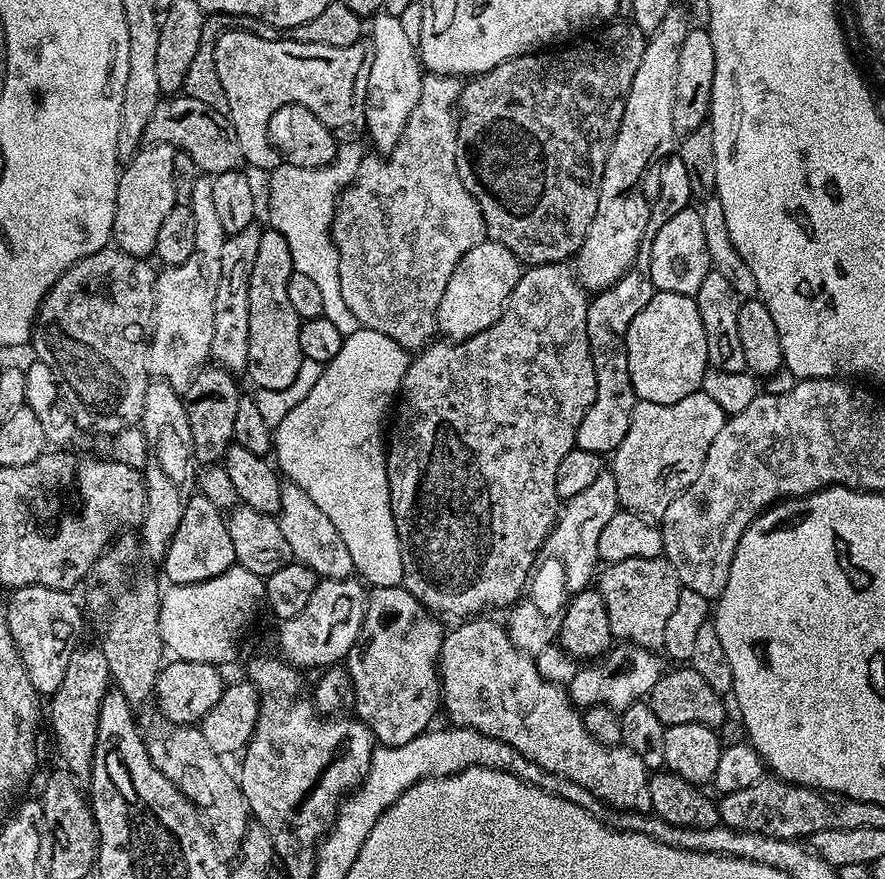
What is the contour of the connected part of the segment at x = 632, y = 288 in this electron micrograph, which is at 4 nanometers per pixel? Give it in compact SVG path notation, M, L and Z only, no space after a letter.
M688 183L680 184L680 189L672 188L664 192L660 197L651 201L652 213L646 226L646 234L640 243L638 254L634 258L631 268L618 278L603 292L595 293L589 299L588 313L584 319L582 328L588 337L588 352L594 362L594 378L596 379L596 393L594 402L586 410L582 422L576 431L575 447L581 452L598 452L611 454L616 447L626 438L626 430L632 421L632 412L637 406L638 397L628 369L628 351L624 345L624 339L628 333L630 322L650 302L654 294L652 279L650 278L650 254L652 253L652 239L678 214L683 208L689 207L692 191Z

